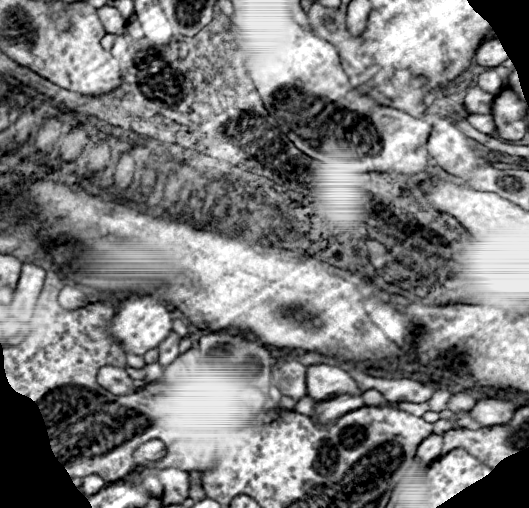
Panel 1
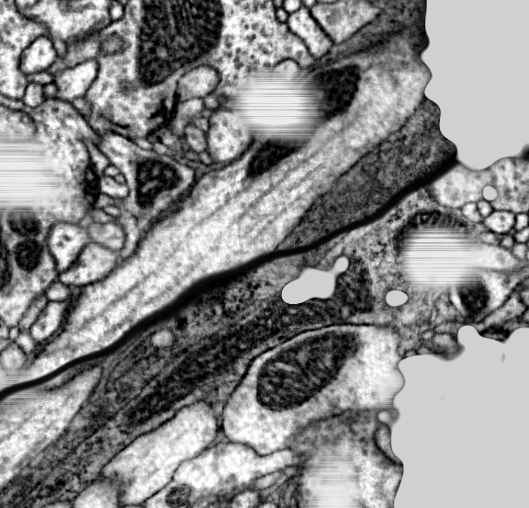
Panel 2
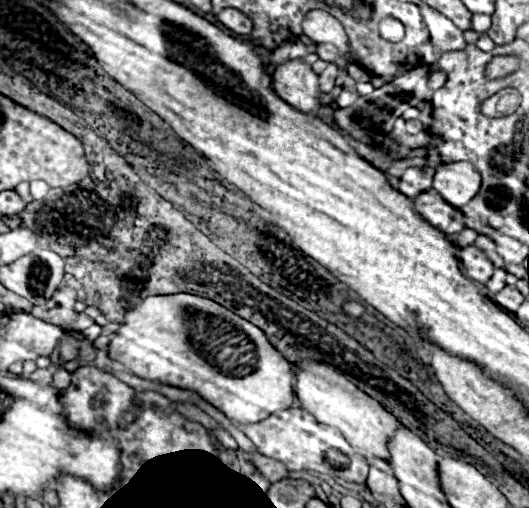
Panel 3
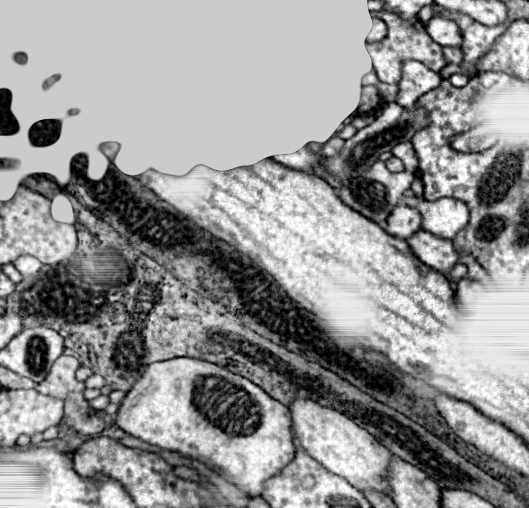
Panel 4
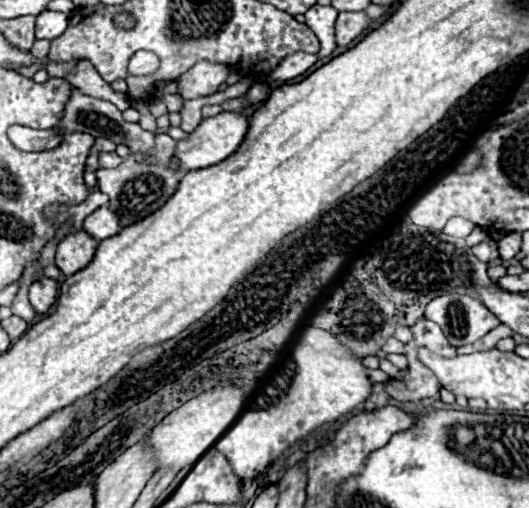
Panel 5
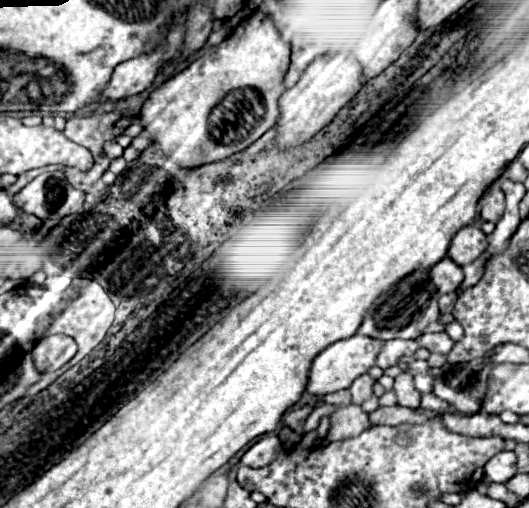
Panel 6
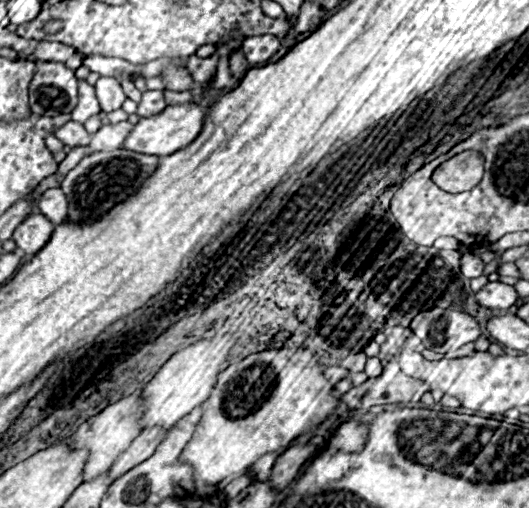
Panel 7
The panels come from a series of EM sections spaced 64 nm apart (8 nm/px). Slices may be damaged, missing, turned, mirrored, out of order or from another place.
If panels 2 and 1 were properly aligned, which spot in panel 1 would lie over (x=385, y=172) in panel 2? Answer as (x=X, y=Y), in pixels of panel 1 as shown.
(x=111, y=168)

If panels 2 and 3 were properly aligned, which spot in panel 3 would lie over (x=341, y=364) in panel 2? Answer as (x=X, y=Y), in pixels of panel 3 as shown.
(x=176, y=331)

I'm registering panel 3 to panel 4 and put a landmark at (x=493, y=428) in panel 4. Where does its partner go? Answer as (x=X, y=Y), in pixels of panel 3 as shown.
(x=487, y=395)

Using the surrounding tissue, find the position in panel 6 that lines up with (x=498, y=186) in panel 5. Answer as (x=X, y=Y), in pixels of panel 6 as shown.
(x=21, y=331)

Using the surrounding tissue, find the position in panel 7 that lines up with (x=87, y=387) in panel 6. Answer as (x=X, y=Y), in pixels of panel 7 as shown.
(x=428, y=134)

